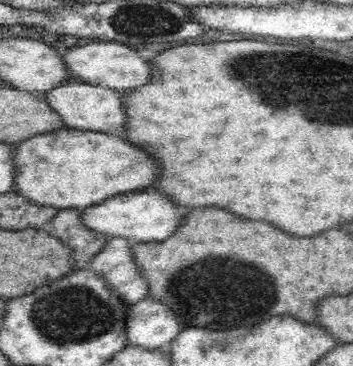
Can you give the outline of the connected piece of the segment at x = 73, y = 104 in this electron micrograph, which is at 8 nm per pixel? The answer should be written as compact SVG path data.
M72 81L69 85L53 88L43 94L57 114L61 115L65 127L83 131L97 131L121 134L125 129L127 112L125 112L125 92L109 87L90 85L85 82Z

